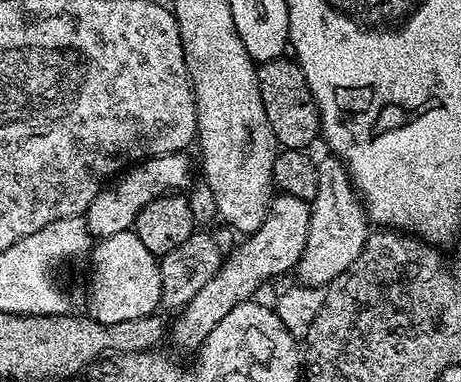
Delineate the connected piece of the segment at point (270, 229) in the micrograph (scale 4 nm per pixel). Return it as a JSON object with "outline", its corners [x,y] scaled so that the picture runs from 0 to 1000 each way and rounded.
{"outline":[[[597,508],[586,524],[586,555],[573,568],[573,579],[544,610],[531,618],[523,631],[525,639],[508,657],[508,670],[484,675],[482,696],[473,712],[445,741],[440,751],[416,777],[416,788],[408,788],[401,804],[393,806],[386,838],[375,838],[373,877],[377,866],[377,898],[386,908],[414,908],[427,914],[436,908],[440,893],[451,882],[451,872],[460,872],[460,861],[469,861],[469,851],[477,840],[486,840],[486,830],[495,830],[495,819],[503,819],[503,809],[512,809],[512,798],[536,791],[544,780],[542,772],[575,730],[594,730],[601,720],[612,720],[618,709],[636,712],[651,678],[651,662],[659,657],[659,631],[668,626],[668,579],[672,576],[670,529],[651,516],[633,516],[631,510]]]}

